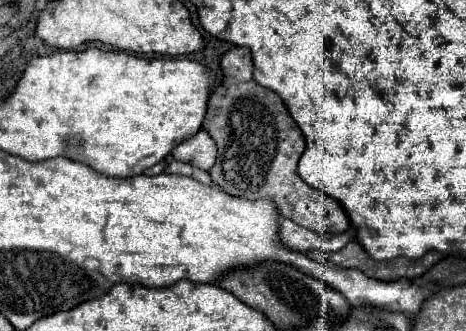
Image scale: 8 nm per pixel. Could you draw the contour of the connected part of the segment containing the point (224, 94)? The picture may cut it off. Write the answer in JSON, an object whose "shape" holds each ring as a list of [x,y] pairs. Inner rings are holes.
{"shape":[[[240,46],[230,48],[220,58],[220,68],[222,68],[224,78],[222,78],[222,84],[210,96],[206,120],[202,124],[202,128],[218,144],[218,160],[216,160],[214,168],[210,168],[210,178],[214,180],[214,184],[220,186],[224,192],[228,192],[232,196],[240,196],[240,198],[258,200],[258,198],[270,196],[276,202],[276,206],[284,218],[290,218],[296,224],[310,228],[314,232],[320,232],[320,234],[346,232],[350,228],[350,220],[348,220],[344,208],[338,202],[334,202],[330,196],[326,196],[324,192],[318,192],[316,188],[304,184],[300,180],[300,176],[296,174],[296,164],[304,152],[304,136],[302,136],[298,124],[292,120],[292,116],[286,110],[280,96],[254,82],[250,50],[240,48]]]}

